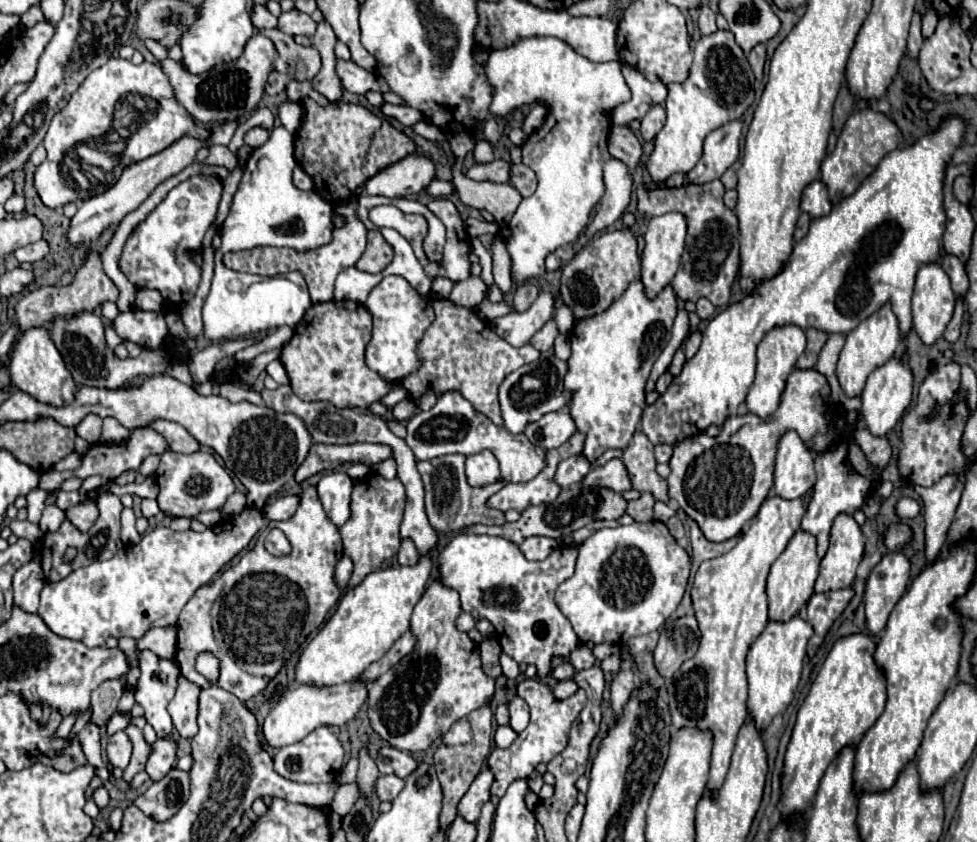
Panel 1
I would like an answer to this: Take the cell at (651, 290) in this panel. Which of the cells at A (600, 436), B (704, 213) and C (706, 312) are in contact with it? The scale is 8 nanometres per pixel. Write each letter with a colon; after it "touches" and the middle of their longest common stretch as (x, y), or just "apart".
A: touches (656, 294)
B: touches (684, 238)
C: apart

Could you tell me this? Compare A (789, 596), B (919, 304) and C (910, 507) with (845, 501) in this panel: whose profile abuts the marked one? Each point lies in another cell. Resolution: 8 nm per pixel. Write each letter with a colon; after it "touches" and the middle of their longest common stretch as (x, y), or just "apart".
A: touches (815, 541)
B: apart
C: apart

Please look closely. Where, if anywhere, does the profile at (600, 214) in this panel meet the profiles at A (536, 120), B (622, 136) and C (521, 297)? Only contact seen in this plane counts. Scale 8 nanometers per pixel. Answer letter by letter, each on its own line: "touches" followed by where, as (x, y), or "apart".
A: apart
B: touches (623, 162)
C: apart

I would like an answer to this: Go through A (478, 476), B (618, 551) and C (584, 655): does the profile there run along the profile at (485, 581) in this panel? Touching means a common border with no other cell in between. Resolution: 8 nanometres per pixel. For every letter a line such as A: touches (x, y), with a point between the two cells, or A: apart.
A: apart
B: touches (556, 602)
C: touches (573, 649)

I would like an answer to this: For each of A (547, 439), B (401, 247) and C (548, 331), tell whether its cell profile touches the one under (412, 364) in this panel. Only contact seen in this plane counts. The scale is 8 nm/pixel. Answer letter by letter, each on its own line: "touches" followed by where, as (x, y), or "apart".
A: apart
B: touches (408, 283)
C: apart

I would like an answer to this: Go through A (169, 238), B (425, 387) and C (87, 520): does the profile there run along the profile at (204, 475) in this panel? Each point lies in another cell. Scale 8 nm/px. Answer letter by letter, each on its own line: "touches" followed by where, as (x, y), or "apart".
A: apart
B: apart
C: apart

